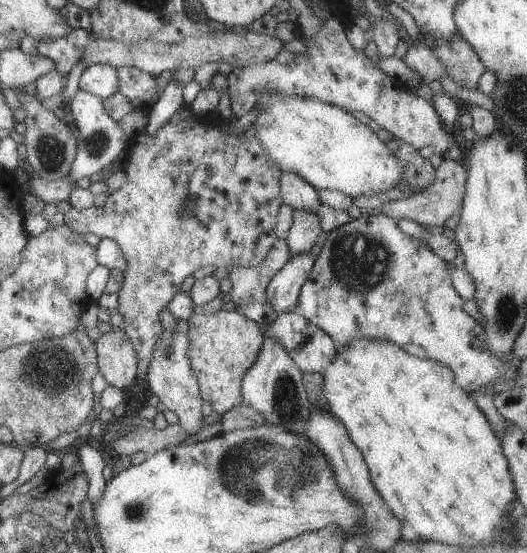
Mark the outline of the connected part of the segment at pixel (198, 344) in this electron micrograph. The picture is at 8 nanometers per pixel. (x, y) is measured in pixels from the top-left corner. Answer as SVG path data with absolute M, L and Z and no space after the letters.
M225 308L211 314L196 311L188 319L188 323L190 369L193 369L193 375L197 377L202 400L211 404L212 411L223 415L243 401L241 395L242 379L245 372L253 367L253 363L257 361L257 353L261 351L264 341L264 332L253 320L247 319L236 310L228 311Z

